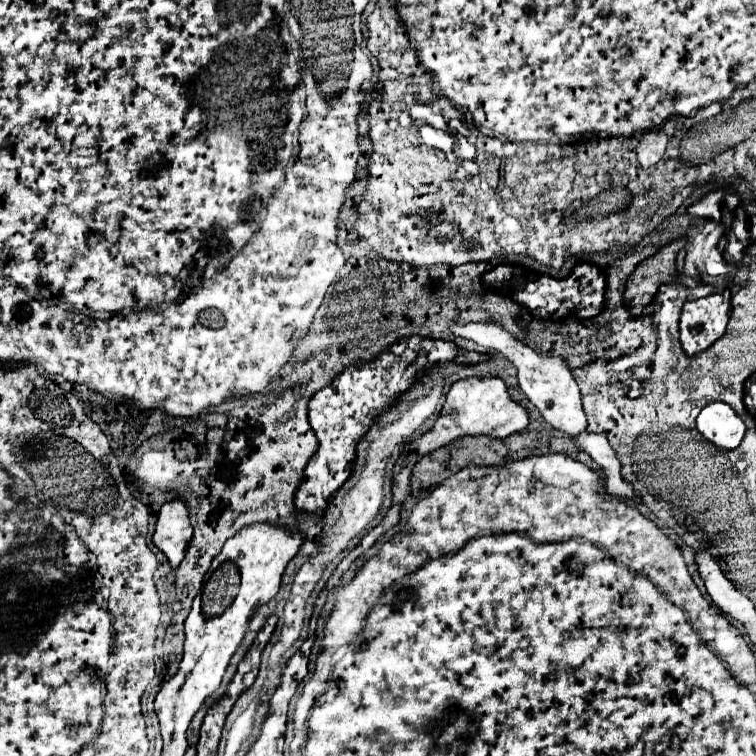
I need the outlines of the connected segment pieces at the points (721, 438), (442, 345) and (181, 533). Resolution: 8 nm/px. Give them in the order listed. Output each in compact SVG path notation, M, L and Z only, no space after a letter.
M713 401L697 417L699 433L721 449L735 449L743 441L745 423L729 403Z
M439 341L437 361L447 363L447 361L453 361L453 359L455 359L455 363L459 363L459 347L453 341Z
M173 499L163 503L153 541L165 553L171 567L179 567L181 559L185 557L191 535L193 527L189 523L187 503L183 499Z

